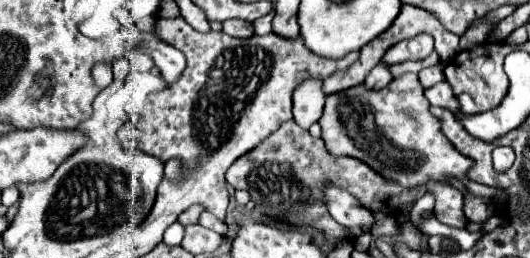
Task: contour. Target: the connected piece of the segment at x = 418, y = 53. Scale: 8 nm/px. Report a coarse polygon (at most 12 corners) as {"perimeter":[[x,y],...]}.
{"perimeter":[[427,34],[397,42],[387,50],[383,62],[399,64],[423,60],[433,52]]}

